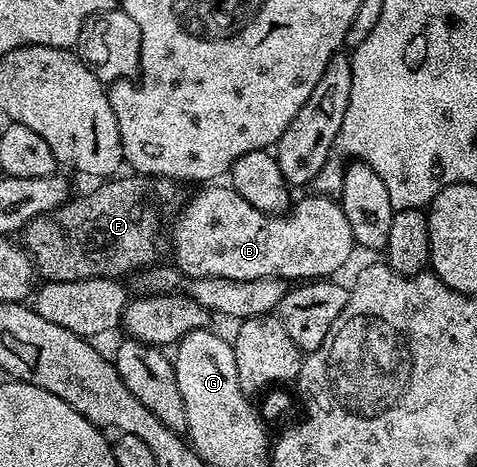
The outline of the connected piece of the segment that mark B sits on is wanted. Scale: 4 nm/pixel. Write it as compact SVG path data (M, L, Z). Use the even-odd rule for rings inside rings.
M204 186L175 213L172 256L188 278L274 278L307 282L335 277L357 247L342 206L332 197L304 196L283 214L263 212L230 186Z

